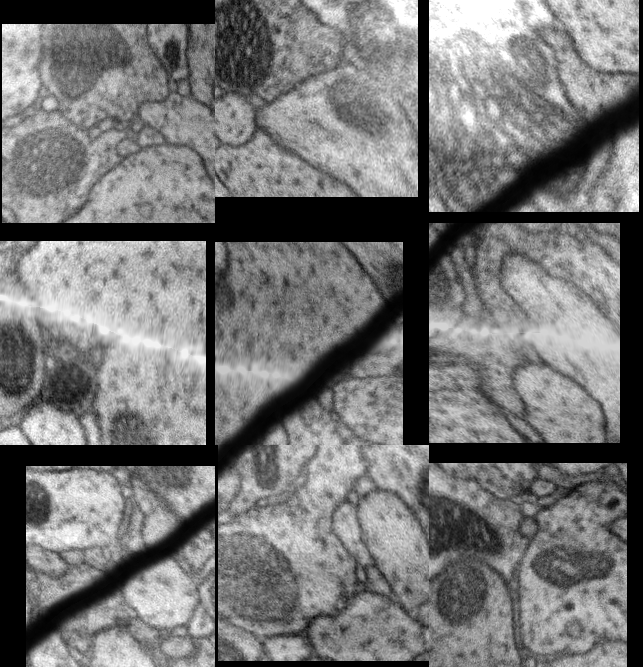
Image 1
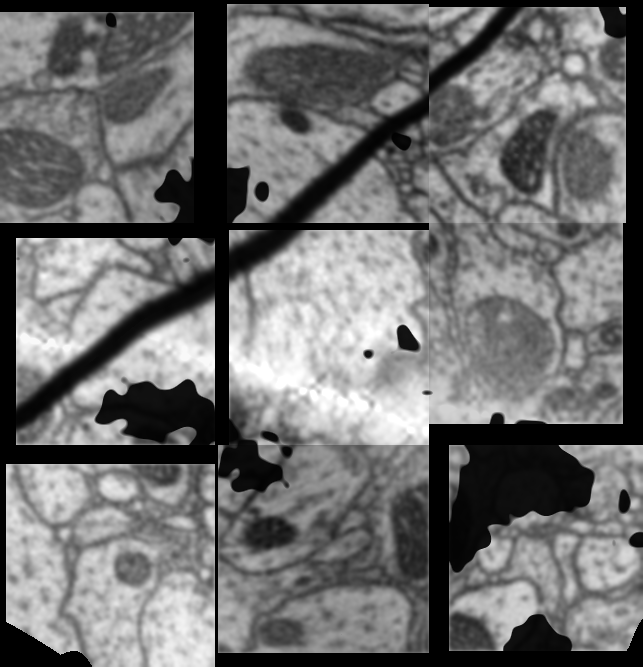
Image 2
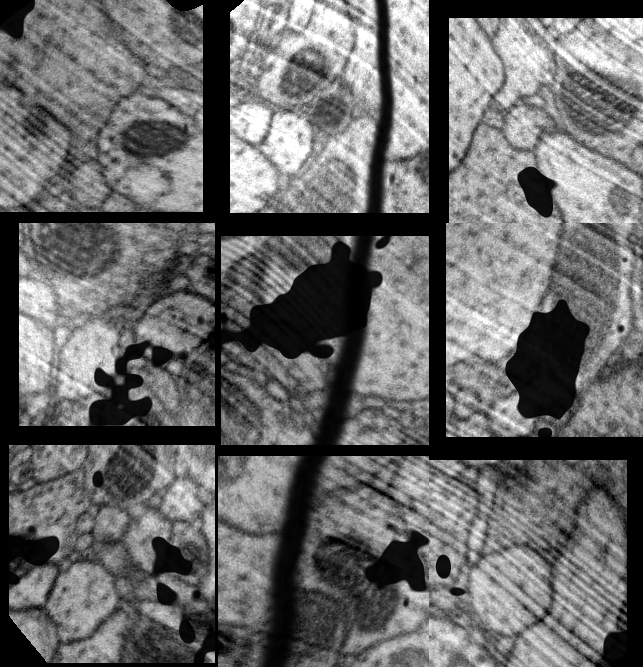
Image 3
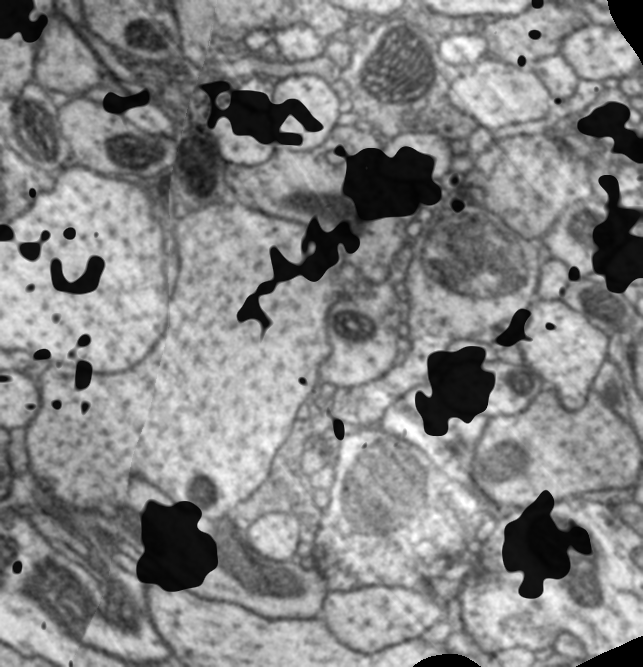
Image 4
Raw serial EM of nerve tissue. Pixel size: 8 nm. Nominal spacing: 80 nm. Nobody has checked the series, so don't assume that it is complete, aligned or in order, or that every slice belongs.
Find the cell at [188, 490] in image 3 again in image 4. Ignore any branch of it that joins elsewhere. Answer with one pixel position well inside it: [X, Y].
[557, 274]

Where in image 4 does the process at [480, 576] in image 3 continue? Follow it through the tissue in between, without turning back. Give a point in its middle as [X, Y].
[375, 618]

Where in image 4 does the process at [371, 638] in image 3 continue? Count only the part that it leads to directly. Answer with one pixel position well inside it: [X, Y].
[450, 438]

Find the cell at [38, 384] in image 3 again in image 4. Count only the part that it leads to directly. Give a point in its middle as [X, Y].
[521, 40]

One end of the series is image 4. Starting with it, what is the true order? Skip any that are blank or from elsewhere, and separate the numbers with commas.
4, 2, 1, 3

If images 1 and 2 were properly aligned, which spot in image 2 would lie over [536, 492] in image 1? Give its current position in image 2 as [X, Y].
[535, 48]

